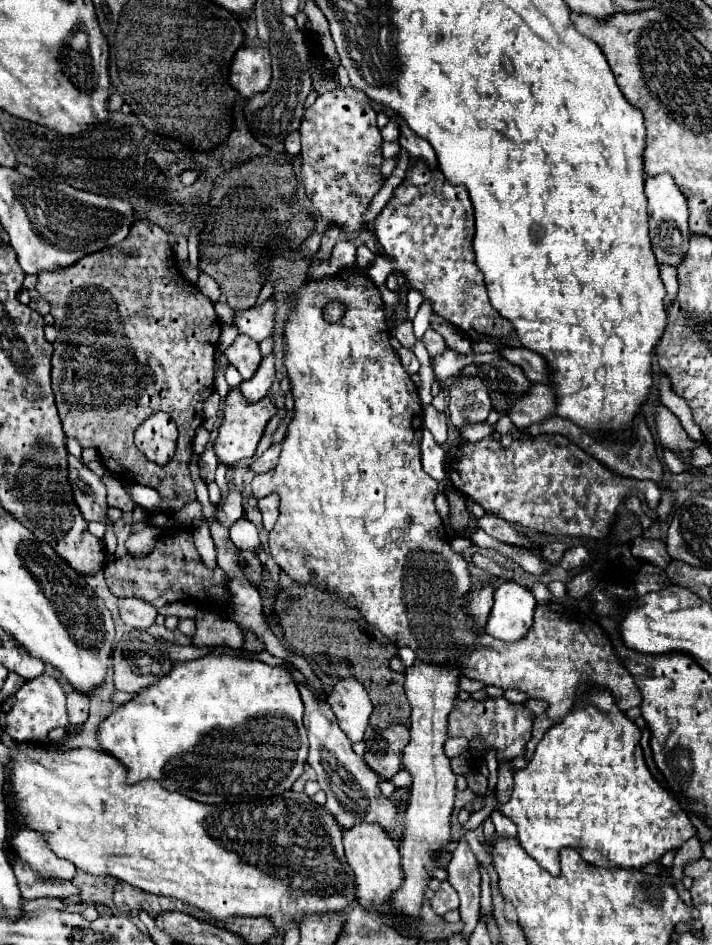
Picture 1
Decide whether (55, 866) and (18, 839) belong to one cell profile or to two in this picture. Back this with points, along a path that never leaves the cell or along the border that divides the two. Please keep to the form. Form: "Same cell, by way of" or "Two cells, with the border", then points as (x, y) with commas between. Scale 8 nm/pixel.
Same cell, by way of (52, 859)

